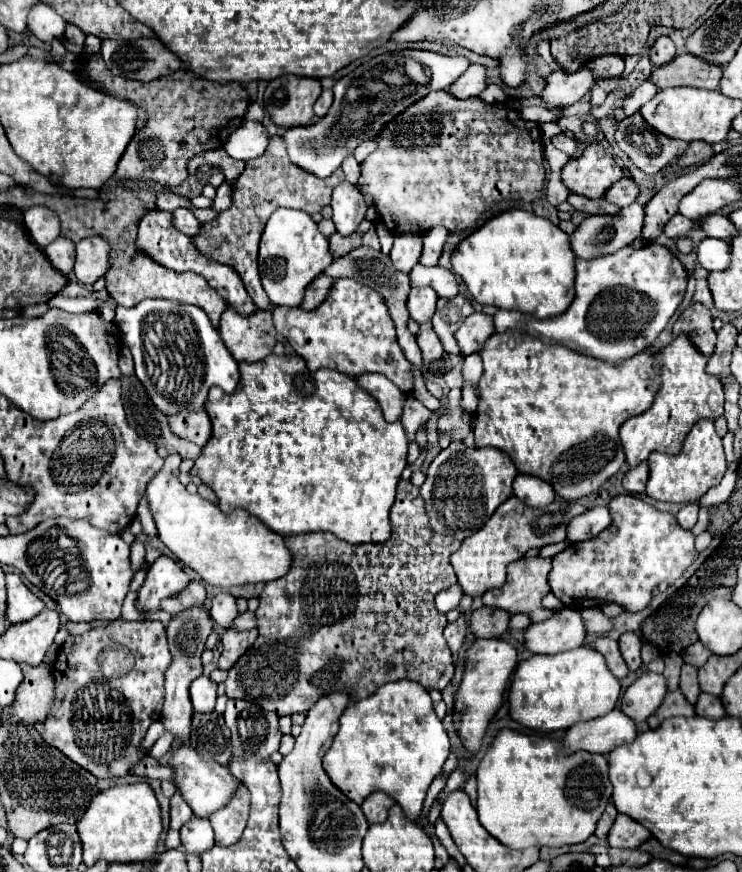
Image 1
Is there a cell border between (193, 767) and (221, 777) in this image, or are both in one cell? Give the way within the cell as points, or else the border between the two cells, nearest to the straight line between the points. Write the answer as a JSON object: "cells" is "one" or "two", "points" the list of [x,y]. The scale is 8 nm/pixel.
{"cells":"one","points":[[207,779]]}

